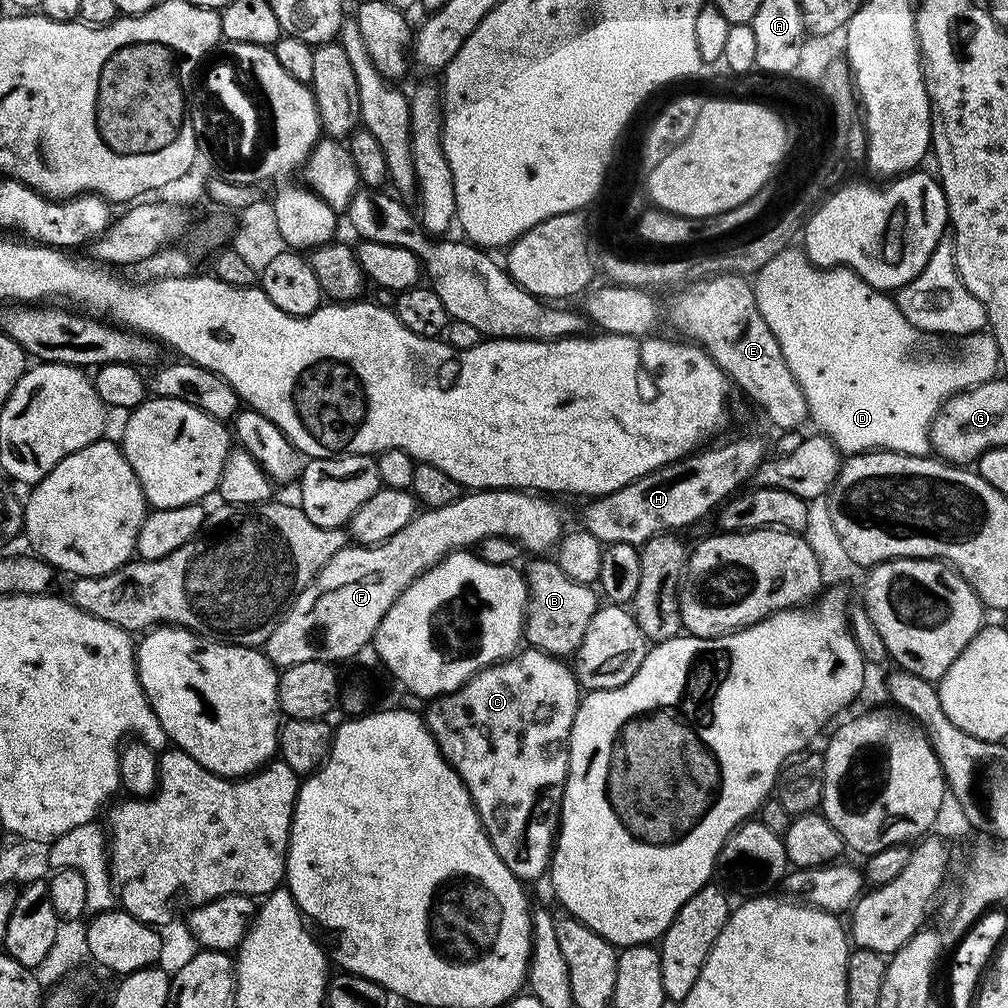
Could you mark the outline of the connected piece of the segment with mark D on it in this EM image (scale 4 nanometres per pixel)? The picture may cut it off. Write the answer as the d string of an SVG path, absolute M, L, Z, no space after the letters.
M788 246L776 257L766 262L764 266L754 276L754 289L756 293L757 308L761 312L762 318L769 324L770 330L777 339L778 346L781 347L785 356L786 366L789 367L798 386L805 392L808 403L811 423L817 424L819 431L827 436L841 453L855 454L858 452L901 452L911 456L926 456L932 448L931 426L945 400L949 396L954 396L959 392L968 391L978 384L984 384L987 380L997 379L996 368L1001 367L1000 351L996 348L996 341L988 334L969 335L960 360L943 360L940 356L924 356L919 360L916 357L916 336L917 328L901 314L895 299L887 291L870 287L857 272L851 268L843 266L817 266L809 260L807 255L799 247Z

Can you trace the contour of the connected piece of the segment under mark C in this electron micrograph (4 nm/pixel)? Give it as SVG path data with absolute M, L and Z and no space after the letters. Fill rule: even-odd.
M529 647L528 652L524 651L517 651L511 658L501 660L499 664L491 664L489 668L484 668L477 672L475 676L471 676L458 690L433 699L429 703L432 705L428 708L428 716L426 712L426 723L429 732L436 740L438 747L440 747L444 759L460 775L460 780L464 783L465 790L470 794L472 804L476 807L476 813L480 816L480 821L484 824L484 829L488 831L488 837L498 854L498 858L502 858L502 862L506 862L508 869L520 881L529 882L528 880L538 879L543 872L545 875L549 871L552 862L552 849L556 843L556 834L560 823L560 799L564 796L564 783L568 780L568 739L572 733L576 711L580 708L582 689L580 681L576 678L575 671L569 665L567 668L564 665L567 663L561 657L548 656L533 647Z

